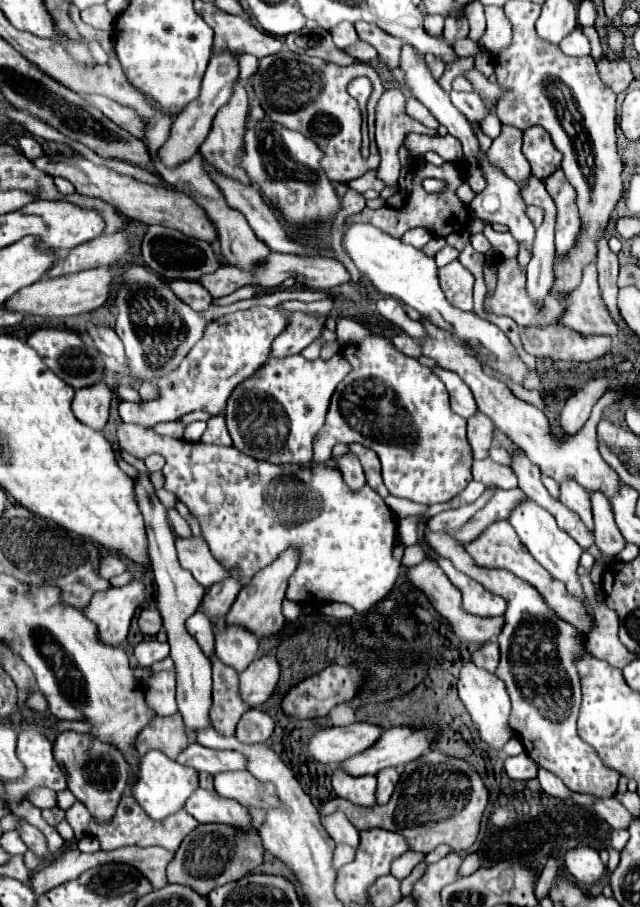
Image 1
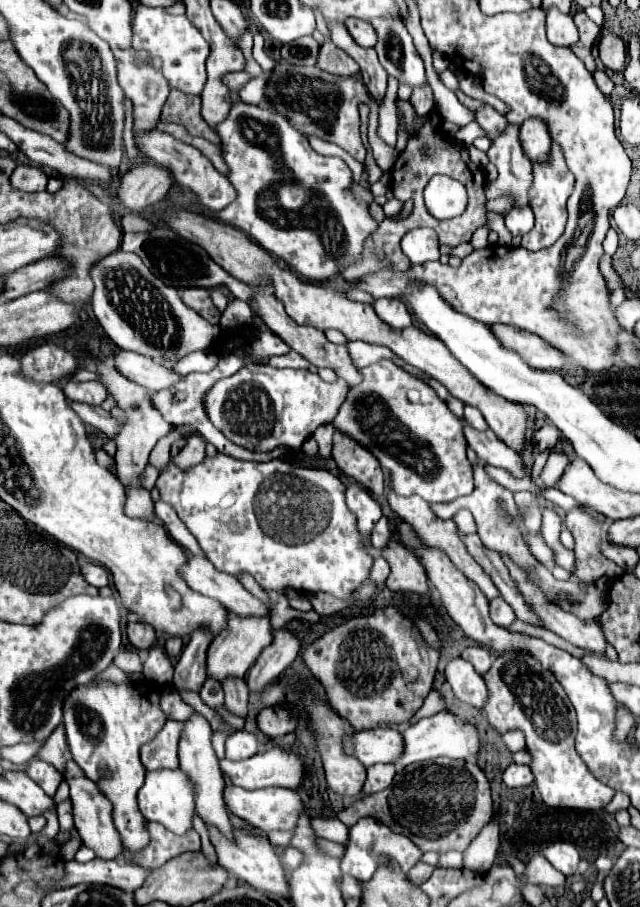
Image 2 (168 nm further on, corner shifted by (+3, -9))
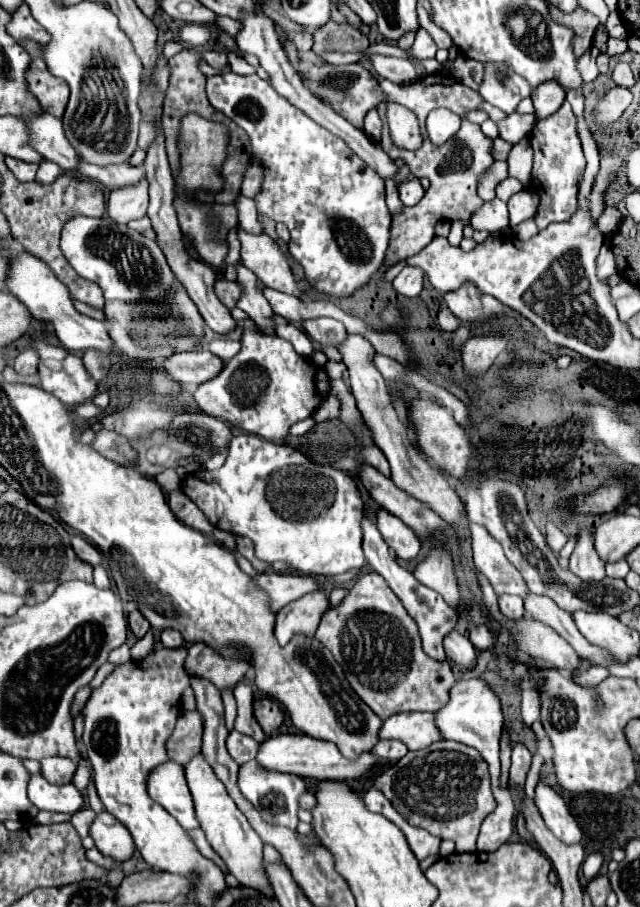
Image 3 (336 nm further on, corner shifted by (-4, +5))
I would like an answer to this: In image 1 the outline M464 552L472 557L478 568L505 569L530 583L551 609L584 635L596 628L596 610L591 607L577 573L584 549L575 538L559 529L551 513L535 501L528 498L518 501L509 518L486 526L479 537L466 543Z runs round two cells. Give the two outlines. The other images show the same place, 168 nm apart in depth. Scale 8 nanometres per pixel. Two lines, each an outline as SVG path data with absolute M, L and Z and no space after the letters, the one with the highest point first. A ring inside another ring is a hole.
M523 498L521 501L518 501L518 504L513 508L506 521L513 526L517 536L519 536L519 540L527 547L531 556L533 556L550 575L565 584L565 588L574 600L580 601L580 604L584 606L584 610L588 616L593 619L590 630L594 630L597 626L597 619L595 619L596 610L591 607L591 603L589 603L589 599L585 591L583 591L583 585L581 581L579 581L580 575L577 573L577 568L580 565L580 557L584 549L580 548L575 538L571 537L571 535L567 534L563 529L559 529L557 521L547 509L544 509L531 499Z
M497 520L491 525L486 526L485 530L480 532L479 537L474 538L474 541L467 542L464 546L464 552L472 557L473 564L478 568L484 569L505 569L511 574L519 577L519 579L530 583L537 592L545 599L547 605L551 606L561 618L565 621L571 622L576 629L582 631L585 635L590 632L592 618L588 616L584 610L584 606L580 604L579 600L574 600L565 588L562 581L558 581L537 560L531 556L529 550L523 542L519 540L519 536L513 526L506 520Z

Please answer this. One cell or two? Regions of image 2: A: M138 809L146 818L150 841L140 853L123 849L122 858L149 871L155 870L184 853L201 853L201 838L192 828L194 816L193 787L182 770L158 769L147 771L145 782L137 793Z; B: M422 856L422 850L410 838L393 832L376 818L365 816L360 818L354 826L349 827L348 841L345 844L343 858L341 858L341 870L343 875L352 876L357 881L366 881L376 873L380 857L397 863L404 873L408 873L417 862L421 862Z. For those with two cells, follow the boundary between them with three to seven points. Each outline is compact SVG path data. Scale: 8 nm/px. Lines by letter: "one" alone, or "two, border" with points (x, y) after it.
A: two, border (147, 822), (159, 822), (178, 835), (192, 829)
B: one

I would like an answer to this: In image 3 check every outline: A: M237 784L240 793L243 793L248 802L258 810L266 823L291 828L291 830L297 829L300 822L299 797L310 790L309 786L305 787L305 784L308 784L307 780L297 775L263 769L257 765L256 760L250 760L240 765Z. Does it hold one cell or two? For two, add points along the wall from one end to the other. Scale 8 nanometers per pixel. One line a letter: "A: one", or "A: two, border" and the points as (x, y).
A: one

